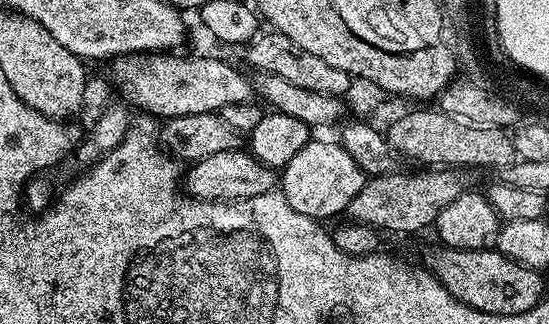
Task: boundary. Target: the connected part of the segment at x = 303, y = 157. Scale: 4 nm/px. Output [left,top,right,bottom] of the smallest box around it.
[282,141,366,221]

